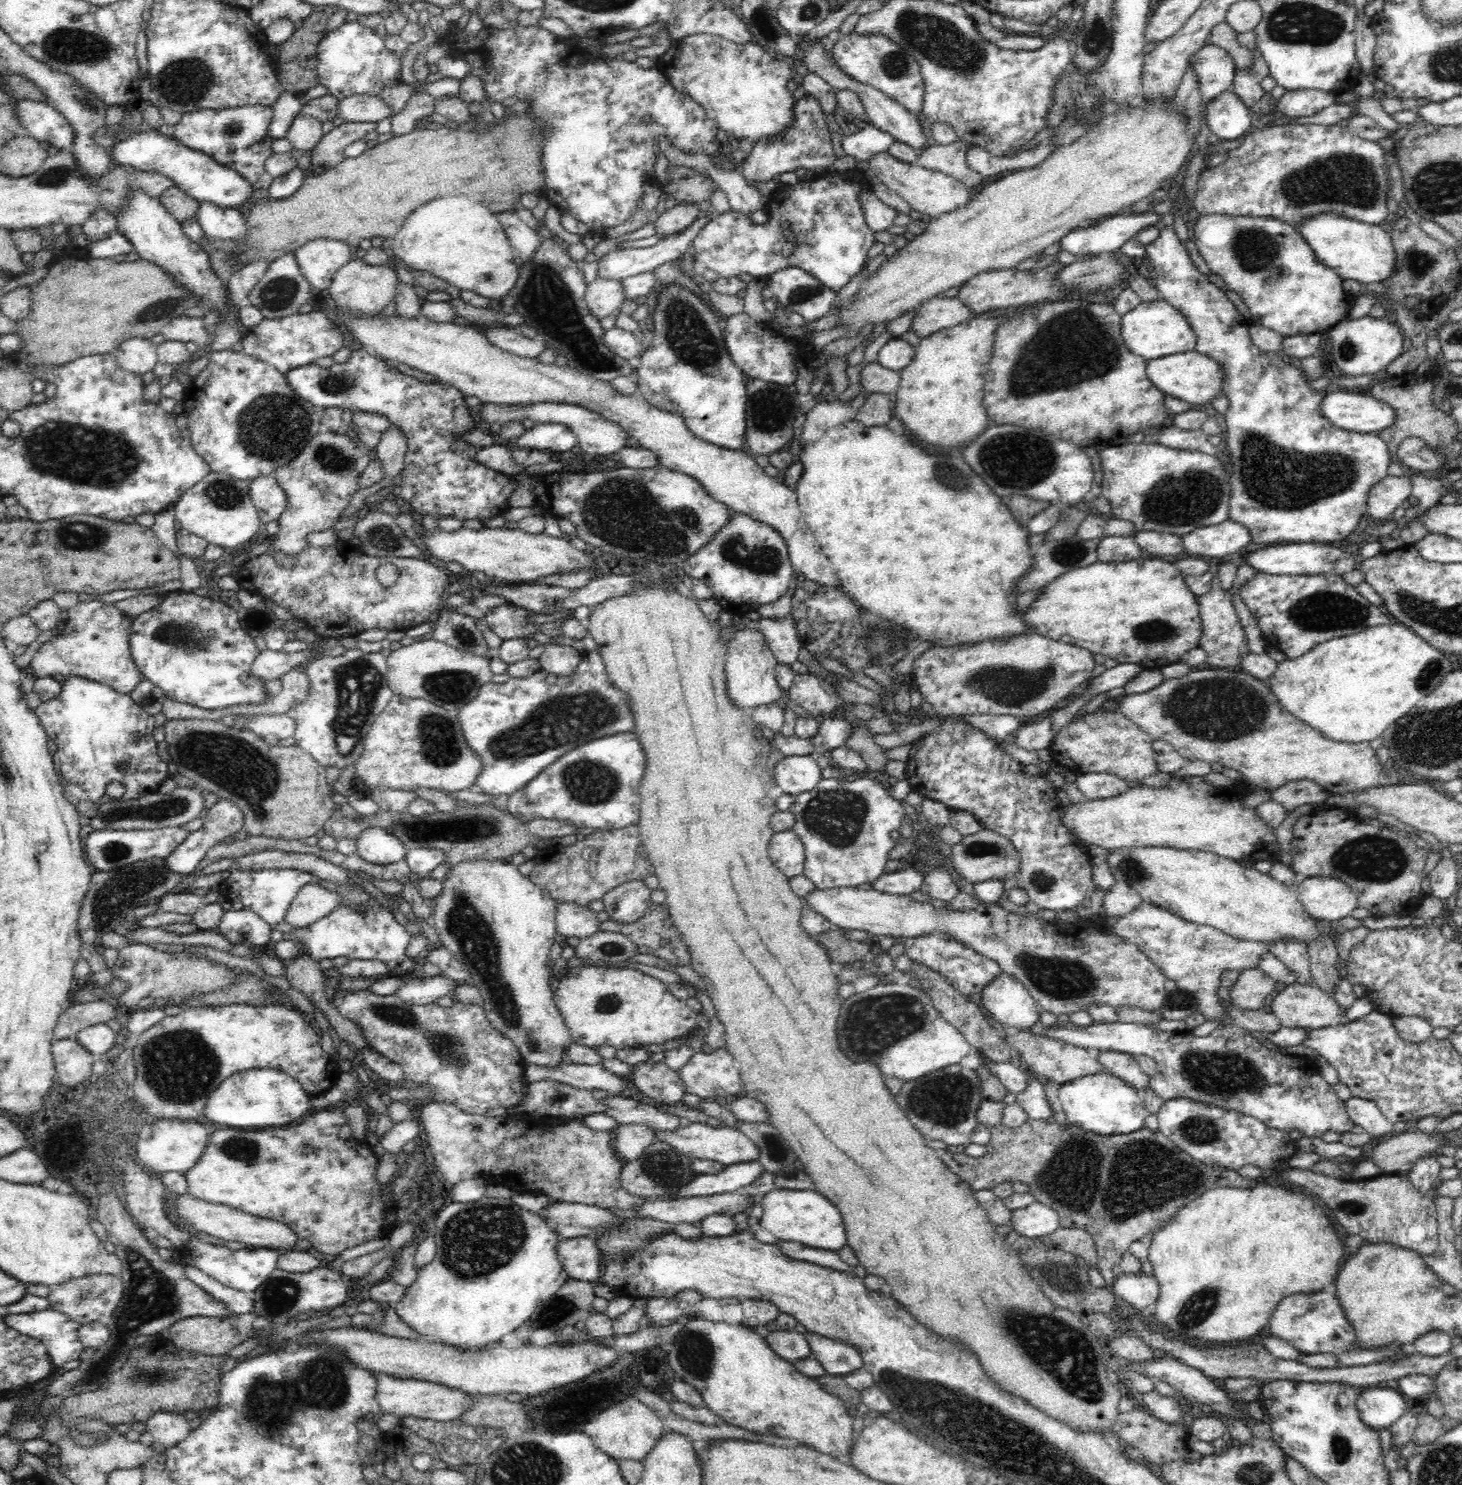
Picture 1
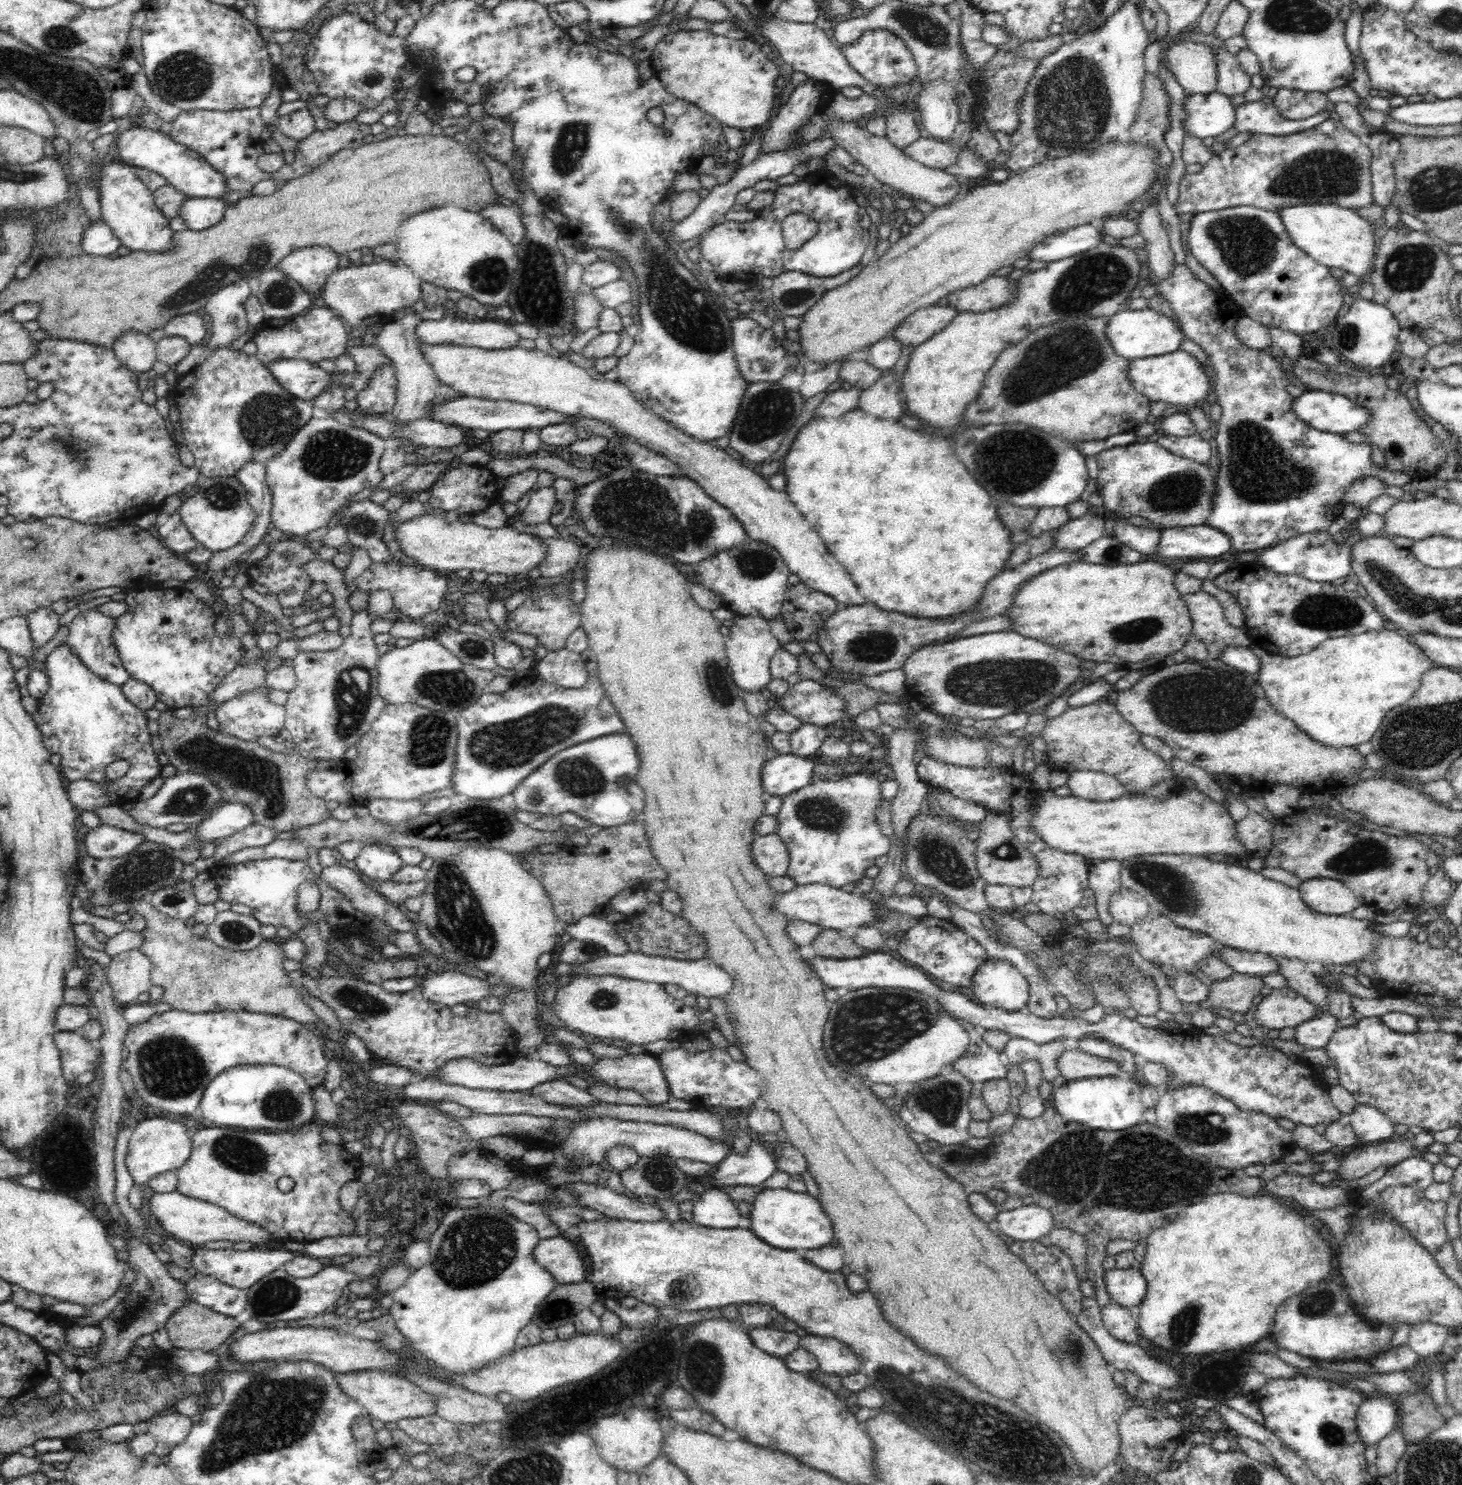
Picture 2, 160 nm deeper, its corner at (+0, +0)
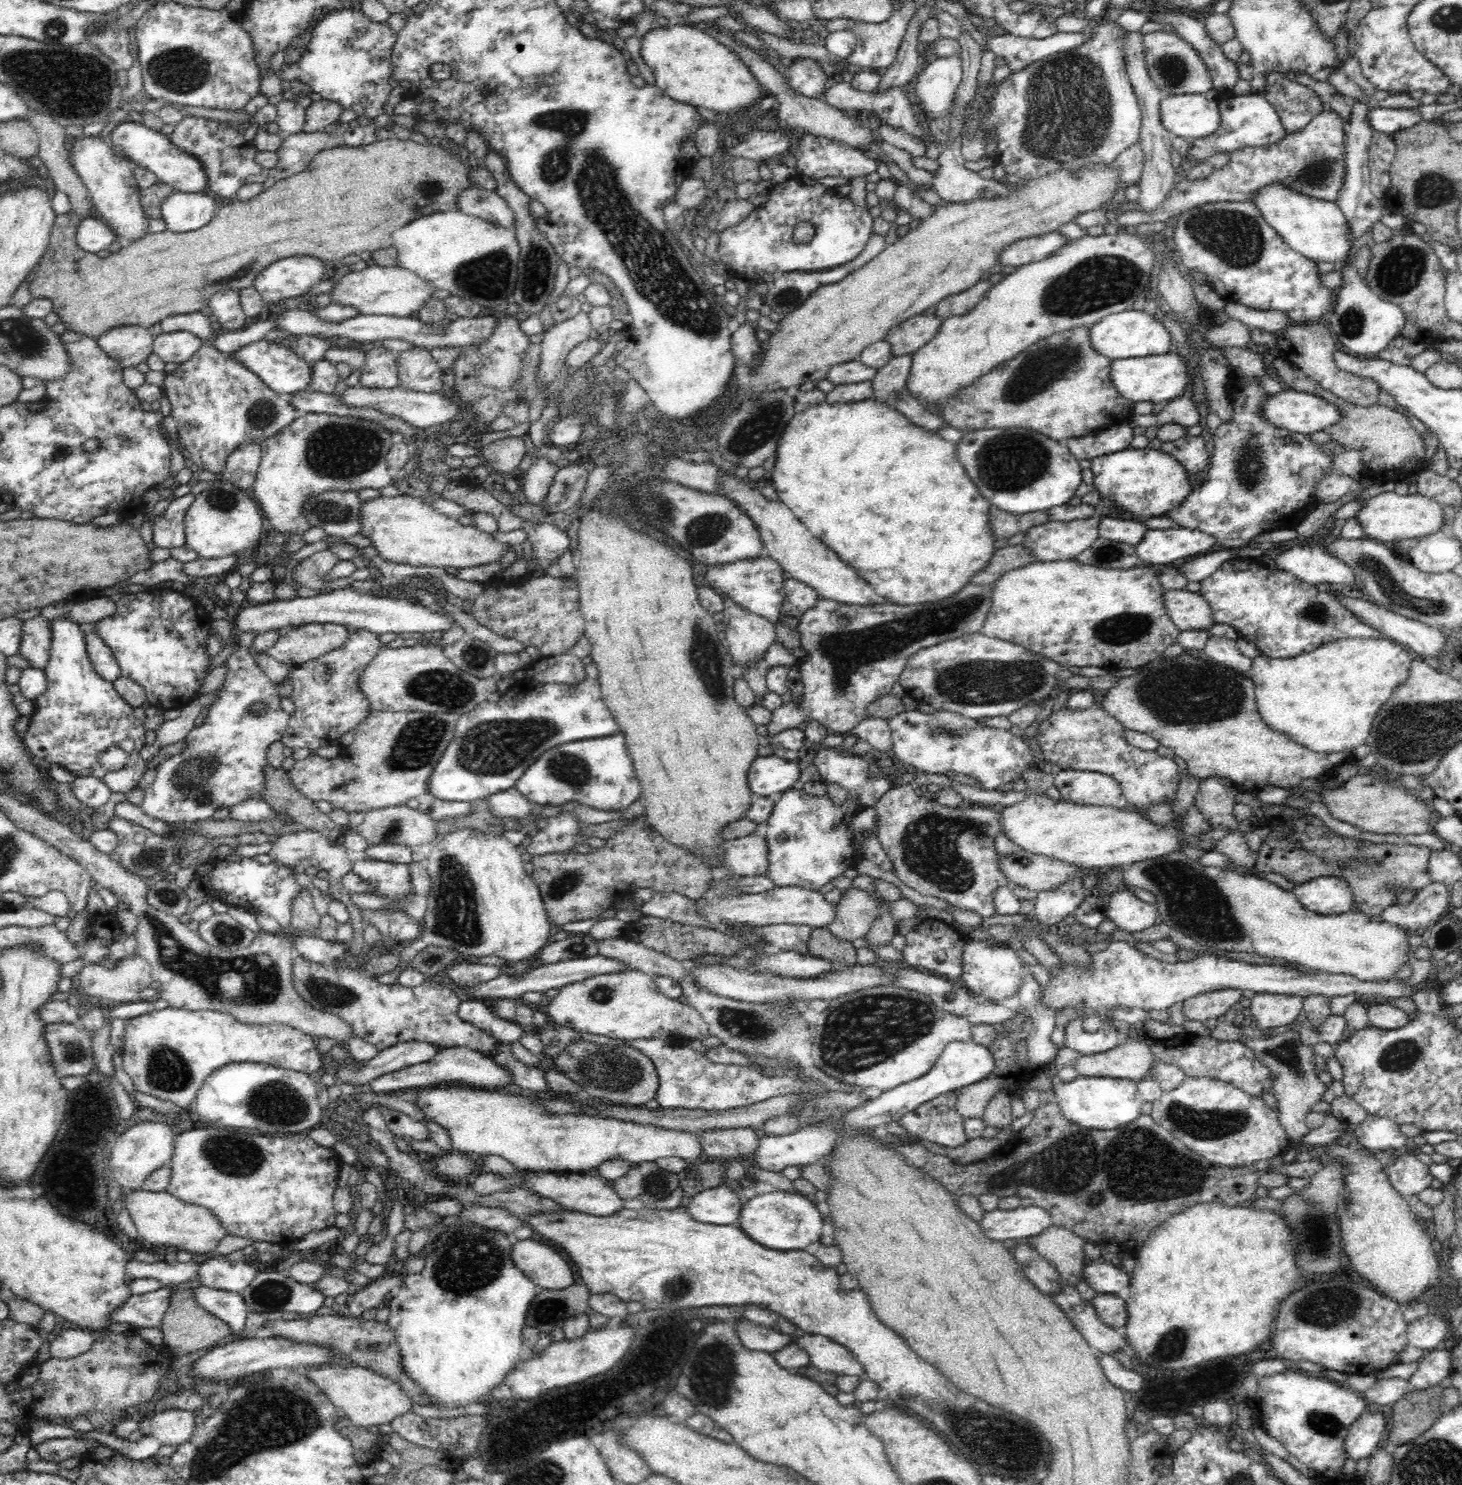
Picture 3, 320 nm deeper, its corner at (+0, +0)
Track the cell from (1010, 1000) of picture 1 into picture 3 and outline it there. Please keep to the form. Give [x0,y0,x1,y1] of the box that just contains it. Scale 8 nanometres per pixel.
[959,938,1024,1002]

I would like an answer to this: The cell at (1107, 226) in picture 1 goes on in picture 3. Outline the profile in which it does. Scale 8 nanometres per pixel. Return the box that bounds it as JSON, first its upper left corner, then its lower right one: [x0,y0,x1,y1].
[998,232,1070,267]

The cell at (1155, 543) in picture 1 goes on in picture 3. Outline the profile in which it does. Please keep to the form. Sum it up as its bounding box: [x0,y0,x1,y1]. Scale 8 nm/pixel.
[1099,516,1148,546]

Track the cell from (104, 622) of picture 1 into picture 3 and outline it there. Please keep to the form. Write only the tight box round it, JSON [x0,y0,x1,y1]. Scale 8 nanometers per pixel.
[82,624,121,683]

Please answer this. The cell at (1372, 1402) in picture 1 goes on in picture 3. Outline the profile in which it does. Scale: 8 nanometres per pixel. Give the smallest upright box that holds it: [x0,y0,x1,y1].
[1345,1405,1386,1464]

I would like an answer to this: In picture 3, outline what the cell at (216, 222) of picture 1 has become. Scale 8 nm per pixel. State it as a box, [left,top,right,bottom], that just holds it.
[161,191,216,233]

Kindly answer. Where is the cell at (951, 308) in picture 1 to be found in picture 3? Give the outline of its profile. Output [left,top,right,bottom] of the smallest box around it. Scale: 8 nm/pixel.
[884,313,944,357]

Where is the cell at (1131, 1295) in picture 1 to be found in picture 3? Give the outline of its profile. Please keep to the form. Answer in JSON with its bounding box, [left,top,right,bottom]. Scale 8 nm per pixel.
[1083,1259,1131,1293]

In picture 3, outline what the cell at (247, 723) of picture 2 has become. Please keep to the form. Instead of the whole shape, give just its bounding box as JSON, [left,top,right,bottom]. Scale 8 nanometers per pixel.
[140,632,290,823]

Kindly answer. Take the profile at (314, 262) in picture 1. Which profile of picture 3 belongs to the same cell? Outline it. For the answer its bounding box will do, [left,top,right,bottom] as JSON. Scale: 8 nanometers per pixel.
[253,256,326,303]

